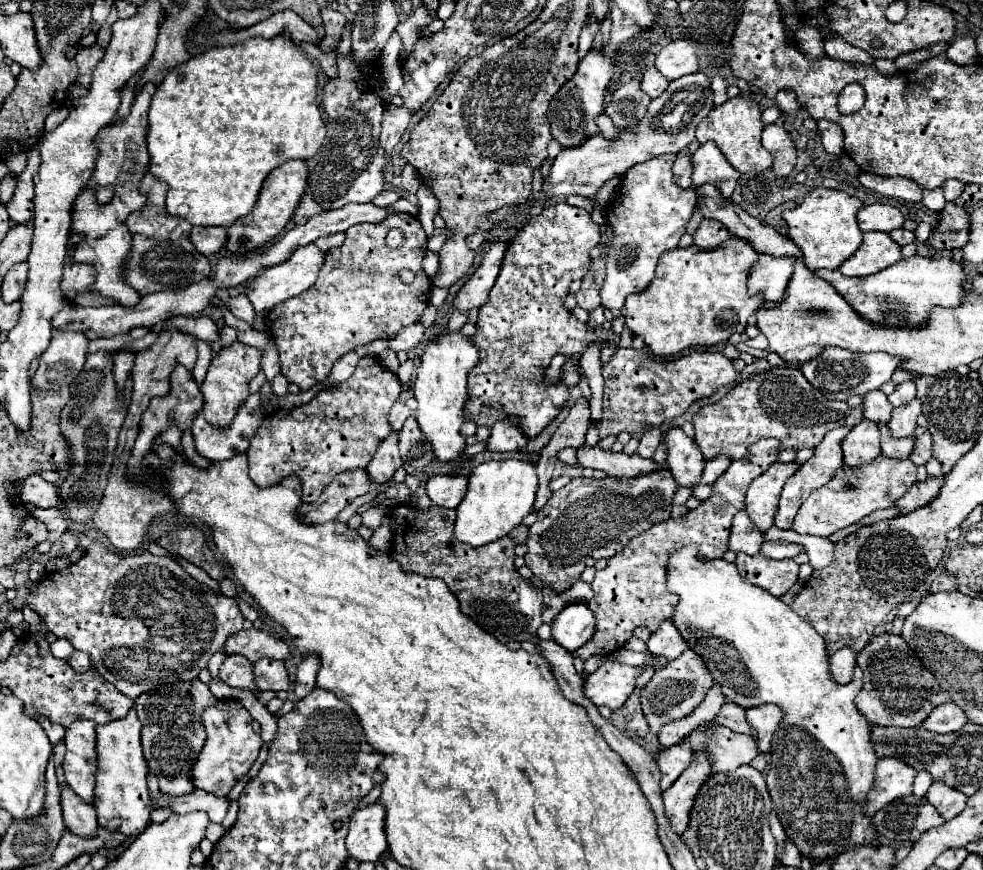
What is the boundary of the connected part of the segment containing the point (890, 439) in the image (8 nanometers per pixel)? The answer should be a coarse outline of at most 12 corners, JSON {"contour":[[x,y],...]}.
{"contour":[[878,422],[882,454],[910,458],[916,436],[896,438],[888,422]]}

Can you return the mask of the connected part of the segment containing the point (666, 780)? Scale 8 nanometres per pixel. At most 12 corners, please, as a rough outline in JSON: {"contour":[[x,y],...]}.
{"contour":[[686,744],[660,752],[662,790],[670,788],[688,768],[694,750]]}

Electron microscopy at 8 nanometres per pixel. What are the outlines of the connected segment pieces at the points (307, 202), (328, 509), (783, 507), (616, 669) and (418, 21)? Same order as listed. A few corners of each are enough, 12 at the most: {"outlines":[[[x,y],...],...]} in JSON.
{"outlines":[[[308,194],[296,208],[294,222],[304,224],[308,218],[324,212]],[[366,468],[338,474],[316,502],[300,506],[308,524],[334,520],[356,496],[382,484]],[[830,430],[786,480],[776,528],[788,530],[802,502],[840,470],[842,438]],[[606,660],[586,676],[584,694],[596,706],[618,710],[634,692],[636,678],[656,670]],[[416,8],[396,26],[406,54],[422,30],[438,20],[438,10]]]}

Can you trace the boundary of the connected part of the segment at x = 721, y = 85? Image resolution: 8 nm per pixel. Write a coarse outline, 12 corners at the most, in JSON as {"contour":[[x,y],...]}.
{"contour":[[712,78],[714,104],[726,100],[726,80]]}

